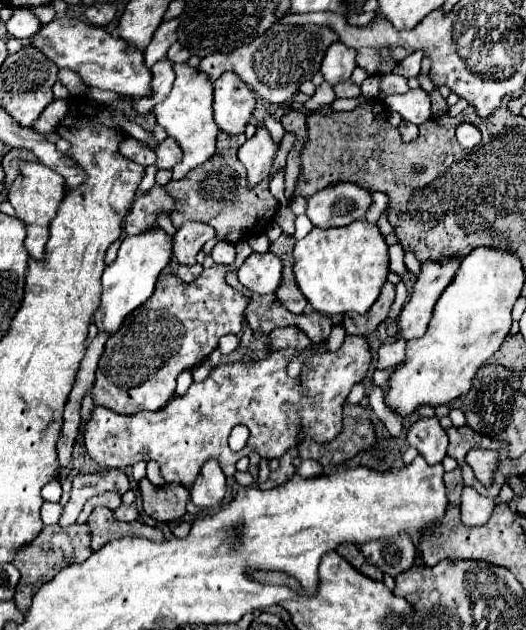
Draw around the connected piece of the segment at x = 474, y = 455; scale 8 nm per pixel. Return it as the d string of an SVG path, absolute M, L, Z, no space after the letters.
M473 448L467 454L465 461L472 470L474 470L474 476L486 486L490 488L492 482L494 482L494 472L500 464L500 458L498 458L498 452L496 450Z

